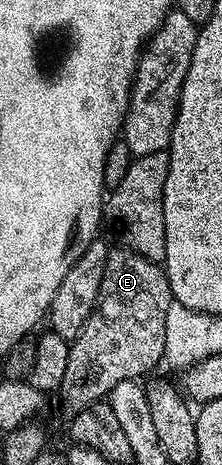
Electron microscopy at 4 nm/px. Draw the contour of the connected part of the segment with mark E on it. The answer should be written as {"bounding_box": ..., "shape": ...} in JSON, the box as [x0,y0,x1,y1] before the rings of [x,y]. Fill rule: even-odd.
{"bounding_box":[58,247,173,418],"shape":[[[112,247],[108,251],[95,309],[92,310],[90,318],[87,319],[78,336],[70,341],[69,363],[58,391],[58,395],[63,396],[64,402],[67,403],[63,408],[64,417],[67,418],[77,415],[85,405],[107,398],[119,382],[138,381],[146,372],[153,371],[163,360],[165,314],[169,314],[169,306],[173,302],[167,273],[156,261],[137,254],[132,248],[118,247]]]}

